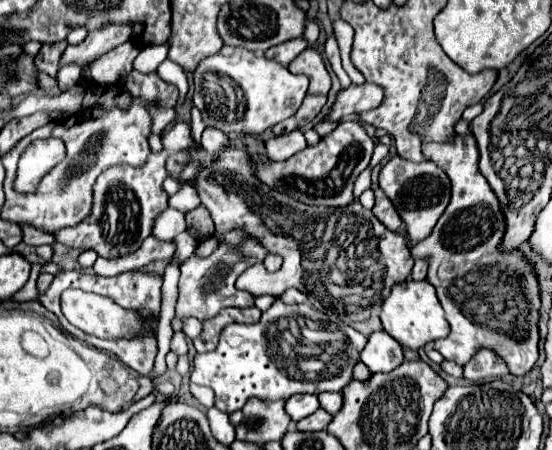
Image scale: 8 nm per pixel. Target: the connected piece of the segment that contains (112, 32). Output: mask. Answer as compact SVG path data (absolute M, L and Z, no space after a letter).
M109 24L107 28L95 30L93 34L87 34L87 38L77 46L67 46L61 56L61 66L77 64L83 70L89 68L89 64L99 58L101 54L117 48L119 44L127 42L131 38L131 26L129 24Z

